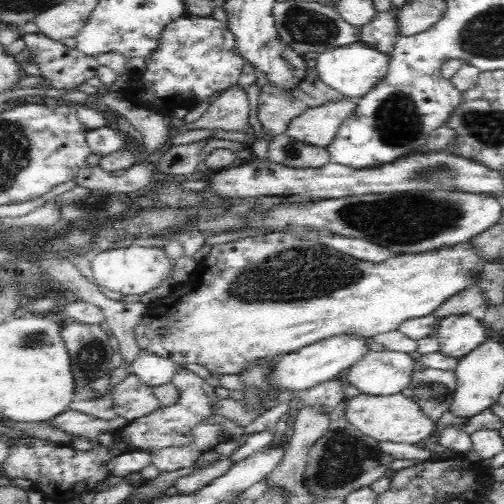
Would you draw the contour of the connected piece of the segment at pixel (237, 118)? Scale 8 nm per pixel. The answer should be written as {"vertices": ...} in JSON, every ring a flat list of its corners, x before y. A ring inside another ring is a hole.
{"vertices":[[239,84,232,85,222,91,200,118,185,123,184,130,207,128,246,133,248,112,250,112,250,102,246,90,242,90]]}

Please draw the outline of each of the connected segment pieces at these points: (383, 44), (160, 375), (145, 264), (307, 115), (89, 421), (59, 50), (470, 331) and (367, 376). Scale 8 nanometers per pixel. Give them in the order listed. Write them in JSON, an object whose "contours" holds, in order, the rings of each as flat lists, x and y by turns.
{"contours":[[[396,11,379,12,360,29,362,29,360,41,388,57,394,50,394,44,402,37,400,19]],[[141,350,130,364,130,369,142,382,156,386,171,381,177,366,170,359]],[[128,246,128,248,114,248,108,252,90,256,92,276,94,282,102,288,108,288,123,295,142,295,160,286,170,276,170,259,165,252,153,247]],[[342,97,308,108,292,120,286,133,296,141,327,147,339,131,343,120,352,116,358,108,358,99]],[[68,406,62,414,52,418,48,424,56,426,75,438,83,437,92,440,102,432,110,432,114,435,118,430,126,428,130,421,118,415,112,420,102,420,96,416,70,410]],[[39,30,22,37,24,46,34,54,44,78,55,89,70,90,96,76,98,61,84,56,78,49,44,36]],[[452,314,441,319,434,335,444,355,463,357,482,344,489,333,480,316,475,314]],[[380,350,380,352,370,351,362,360,349,368,348,382,356,385,363,393,374,396,390,396,391,394,402,393,410,382,414,374,415,360,408,353]]]}

